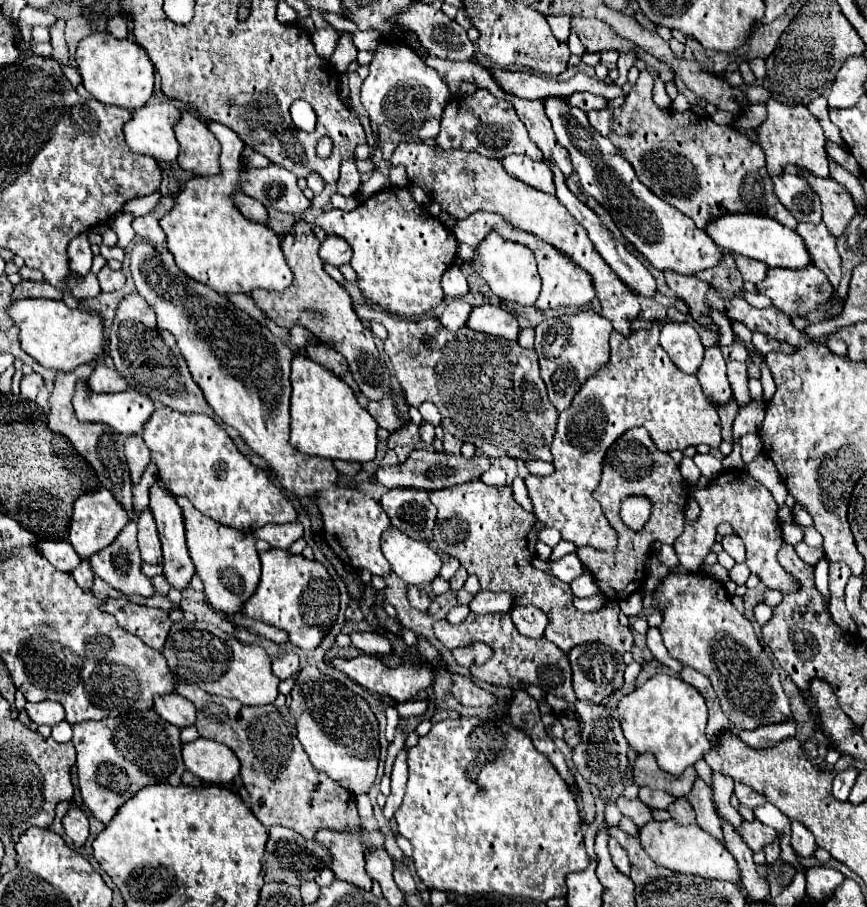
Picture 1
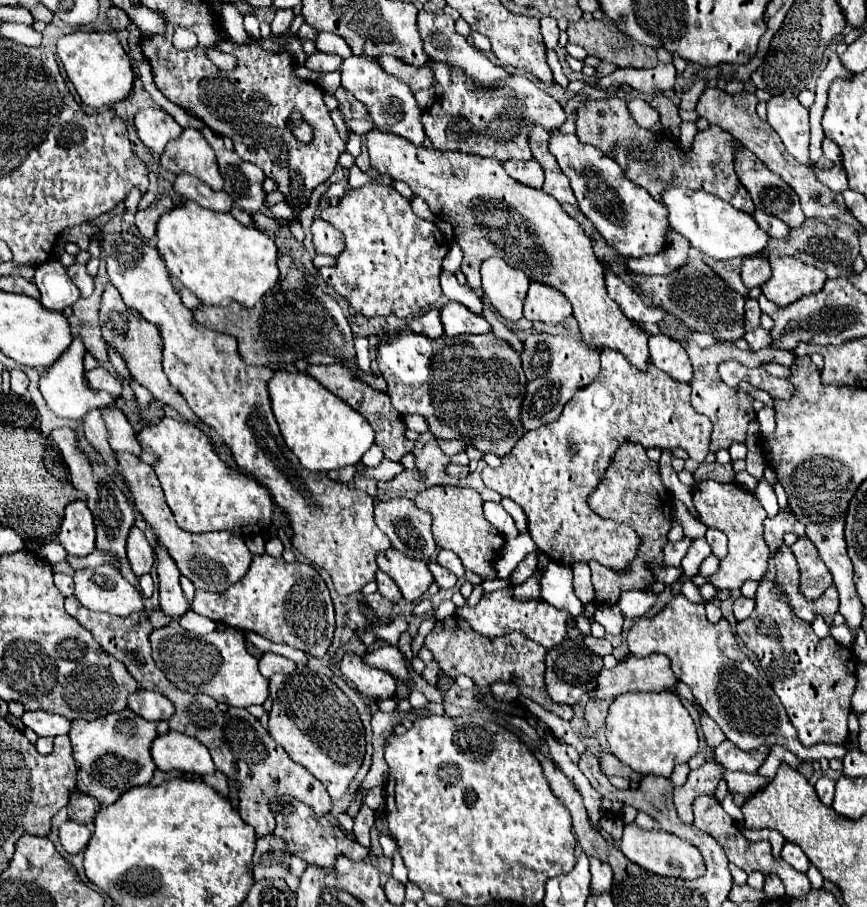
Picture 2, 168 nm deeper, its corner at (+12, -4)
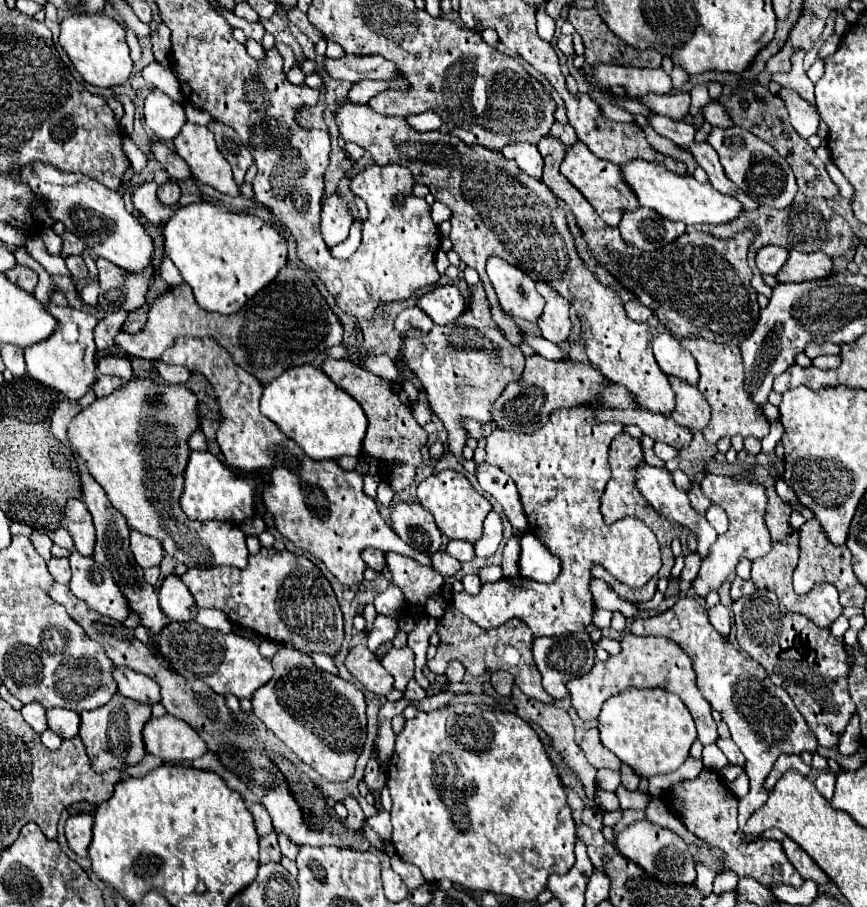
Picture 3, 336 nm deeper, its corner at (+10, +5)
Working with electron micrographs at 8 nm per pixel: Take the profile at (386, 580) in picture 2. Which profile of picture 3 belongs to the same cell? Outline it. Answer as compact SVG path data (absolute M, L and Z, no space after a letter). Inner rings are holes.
M366 549L362 553L362 559L366 561L366 565L370 569L374 569L376 573L382 573L386 569L386 563L384 563L384 553L380 549Z

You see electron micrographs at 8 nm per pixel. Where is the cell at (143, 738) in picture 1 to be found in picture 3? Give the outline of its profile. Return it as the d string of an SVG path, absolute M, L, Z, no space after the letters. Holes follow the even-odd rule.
M116 693L110 703L94 709L94 711L82 711L80 713L80 739L86 747L86 755L90 757L92 769L96 773L106 773L110 769L118 769L122 777L126 777L124 767L138 765L144 755L144 741L142 741L142 729L146 721L150 721L150 705L142 705L138 701L132 701L128 697L122 697Z

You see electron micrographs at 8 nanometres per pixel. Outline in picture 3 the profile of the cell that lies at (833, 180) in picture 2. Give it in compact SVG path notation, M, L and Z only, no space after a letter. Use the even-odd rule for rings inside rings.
M780 89L778 97L784 101L786 111L790 115L790 123L798 131L798 135L802 139L814 135L818 129L818 113L808 105L808 101L790 89Z

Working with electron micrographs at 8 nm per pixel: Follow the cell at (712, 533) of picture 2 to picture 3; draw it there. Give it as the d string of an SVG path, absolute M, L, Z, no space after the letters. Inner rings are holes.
M710 505L710 509L706 511L706 519L716 529L718 535L726 533L726 529L728 529L728 517L726 517L726 513L718 505Z

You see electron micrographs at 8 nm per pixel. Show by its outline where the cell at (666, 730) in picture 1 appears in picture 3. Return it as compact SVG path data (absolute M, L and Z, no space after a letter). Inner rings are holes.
M630 687L614 697L610 697L600 711L600 741L604 743L606 749L610 749L622 763L630 765L640 777L652 777L652 775L660 775L660 773L670 773L676 771L688 757L690 753L690 745L696 739L696 725L694 719L690 715L690 711L686 709L684 701L666 691L666 689L636 689Z

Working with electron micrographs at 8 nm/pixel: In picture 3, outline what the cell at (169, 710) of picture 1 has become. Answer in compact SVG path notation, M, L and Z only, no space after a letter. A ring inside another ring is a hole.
M116 667L114 679L118 683L118 693L122 693L124 697L130 697L146 705L160 703L160 687L152 677L142 675L128 667Z

